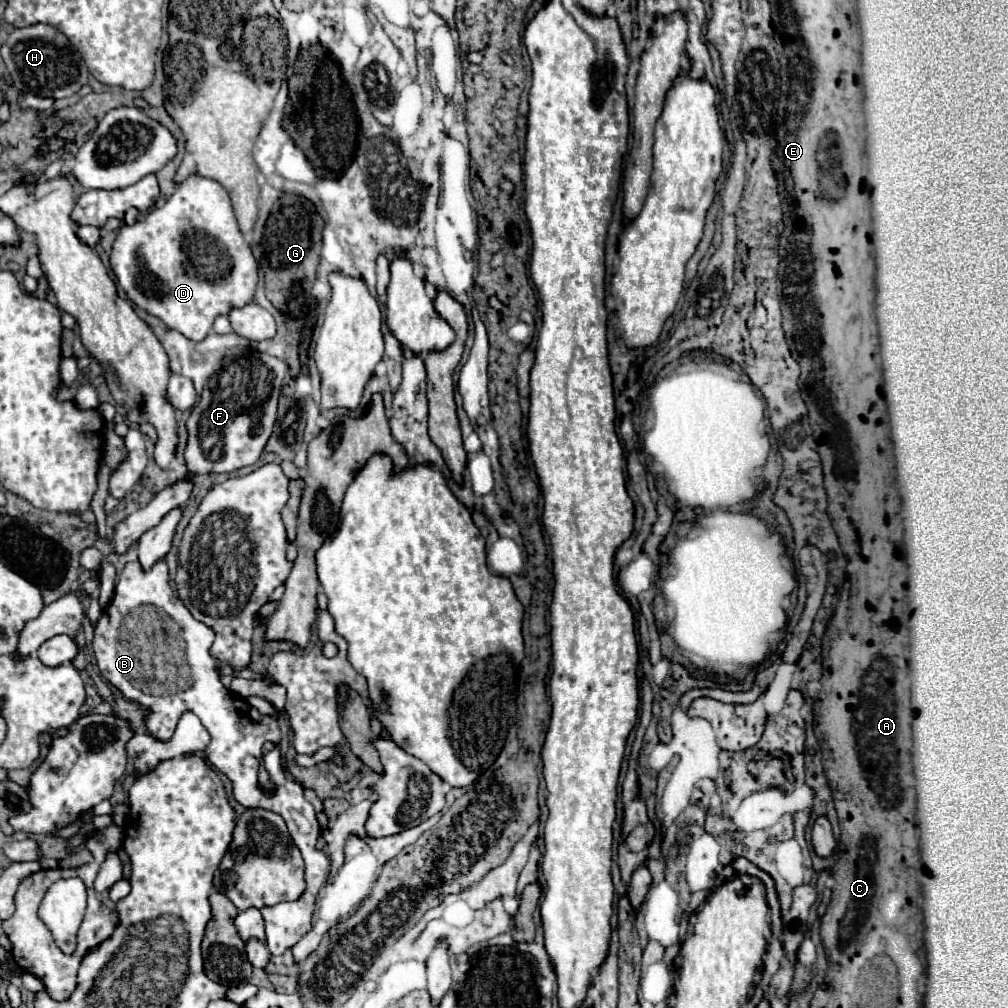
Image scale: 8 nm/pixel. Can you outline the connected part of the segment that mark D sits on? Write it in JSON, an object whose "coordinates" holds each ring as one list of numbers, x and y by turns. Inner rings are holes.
{"coordinates":[[198,174,188,176,164,206,150,210,134,226,120,228,110,252,110,266,130,302,190,340,208,336,216,316,246,306,258,282,256,262,238,230,228,192,216,180],[198,238,218,246,218,254,226,258,226,270,218,278,202,278,190,266,190,254,194,254,190,246]]}

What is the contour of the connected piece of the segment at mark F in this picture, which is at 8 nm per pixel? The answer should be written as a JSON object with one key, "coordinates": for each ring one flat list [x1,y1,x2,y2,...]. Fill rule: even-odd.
{"coordinates":[[250,354,236,360,230,368,210,378,200,402,192,410,188,426,188,446,184,452,190,474,234,472,258,462,276,422,278,396,286,364,274,356],[262,422,262,426,252,426]]}

